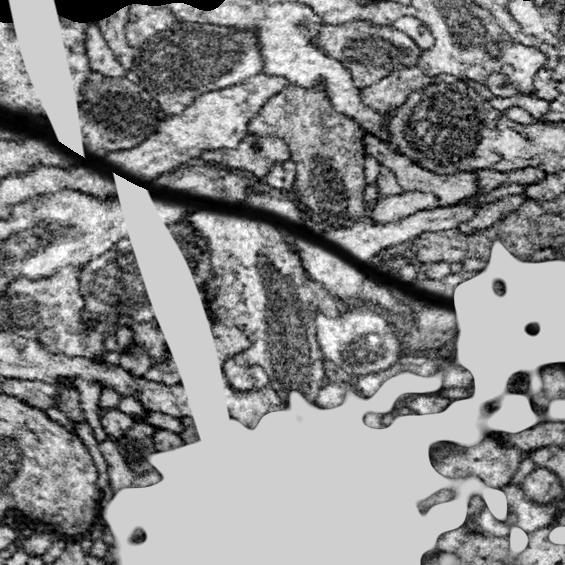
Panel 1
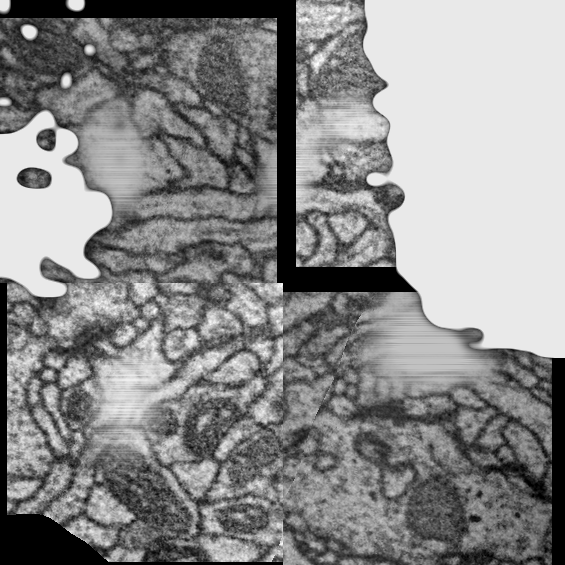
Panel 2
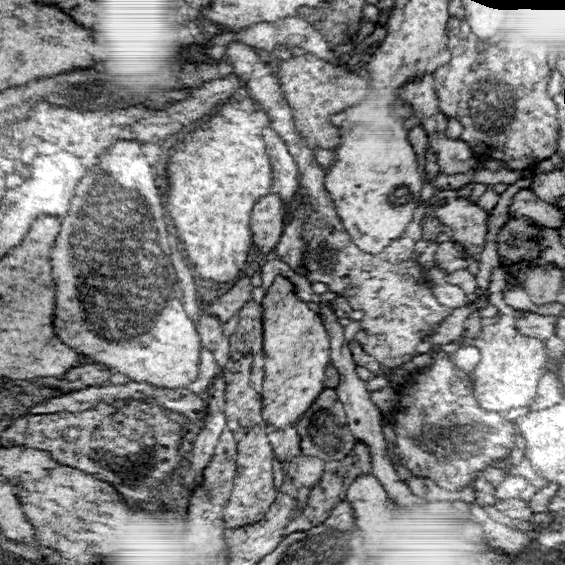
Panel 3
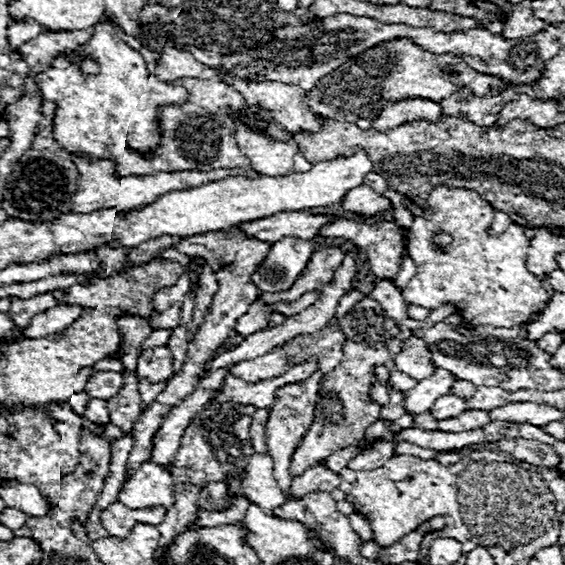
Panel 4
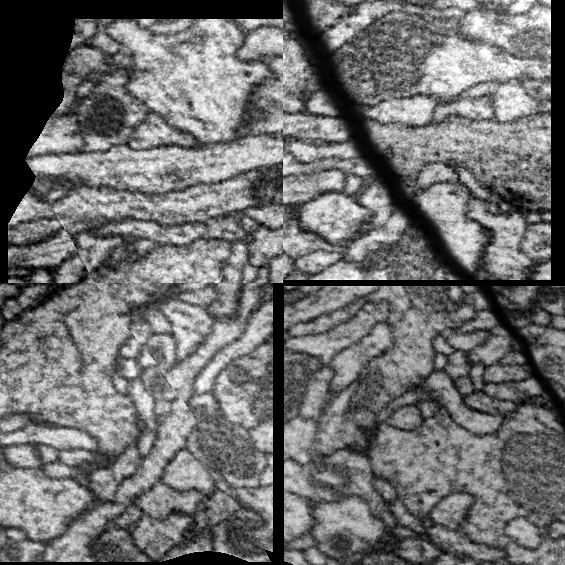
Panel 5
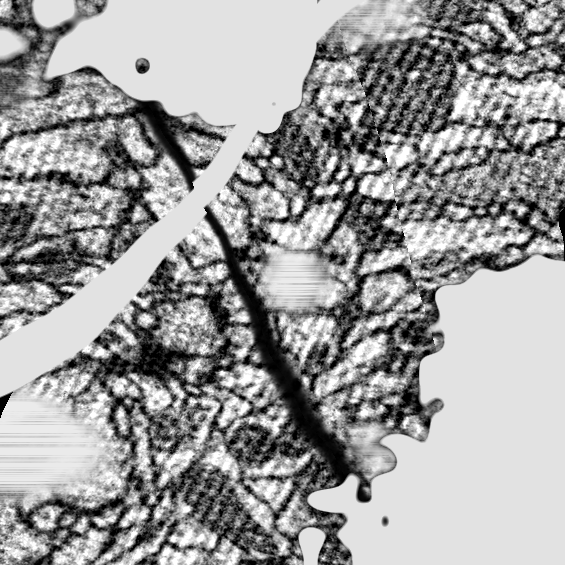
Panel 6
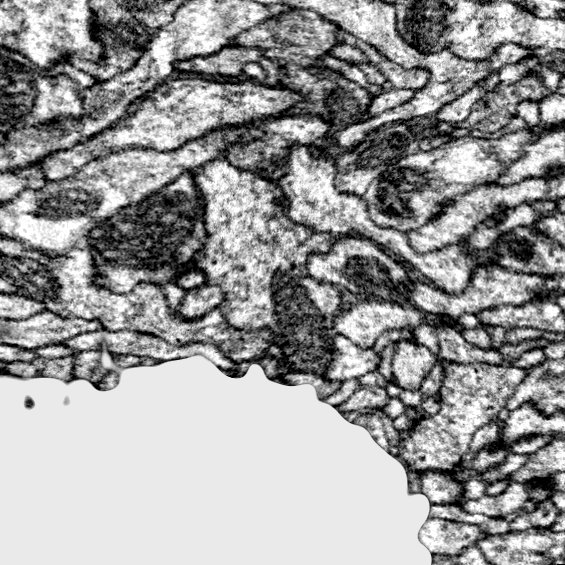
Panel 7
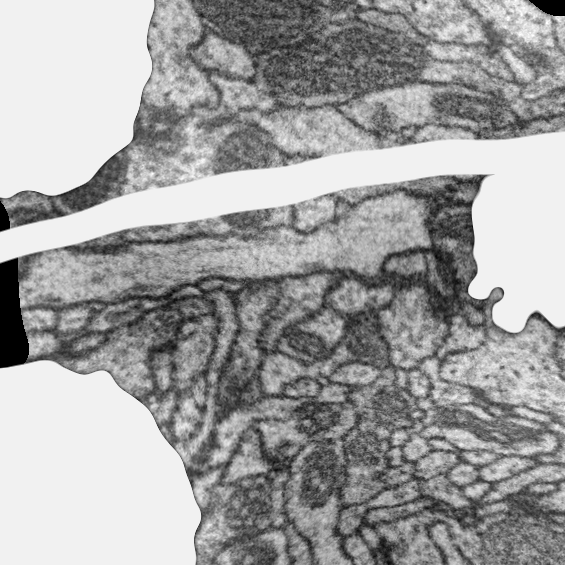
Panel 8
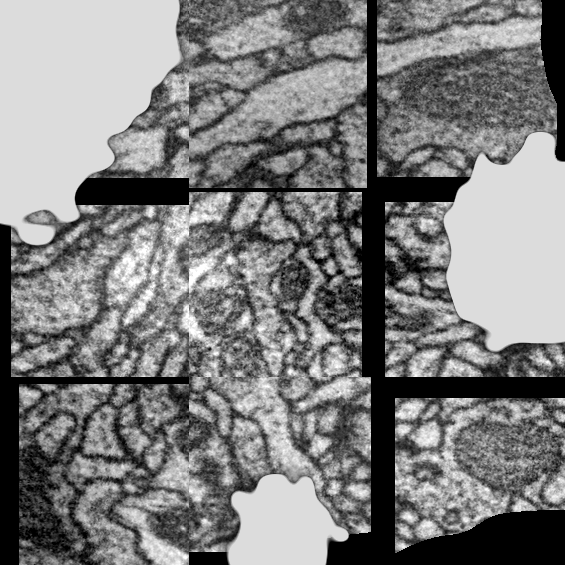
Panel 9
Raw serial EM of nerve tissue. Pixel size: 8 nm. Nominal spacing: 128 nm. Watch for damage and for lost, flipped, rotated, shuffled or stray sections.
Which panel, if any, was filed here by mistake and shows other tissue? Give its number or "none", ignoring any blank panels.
3

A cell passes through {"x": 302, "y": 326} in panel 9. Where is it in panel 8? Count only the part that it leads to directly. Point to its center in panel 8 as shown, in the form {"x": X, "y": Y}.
{"x": 400, "y": 437}

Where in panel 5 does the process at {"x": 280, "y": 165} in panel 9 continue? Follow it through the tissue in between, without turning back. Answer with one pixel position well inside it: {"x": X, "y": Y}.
{"x": 298, "y": 190}

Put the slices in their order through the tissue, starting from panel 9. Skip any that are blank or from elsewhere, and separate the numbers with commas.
9, 8, 4, 5, 2, 6, 1, 7

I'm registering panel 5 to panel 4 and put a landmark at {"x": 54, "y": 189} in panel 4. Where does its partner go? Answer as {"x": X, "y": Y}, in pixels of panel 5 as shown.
{"x": 120, "y": 127}

